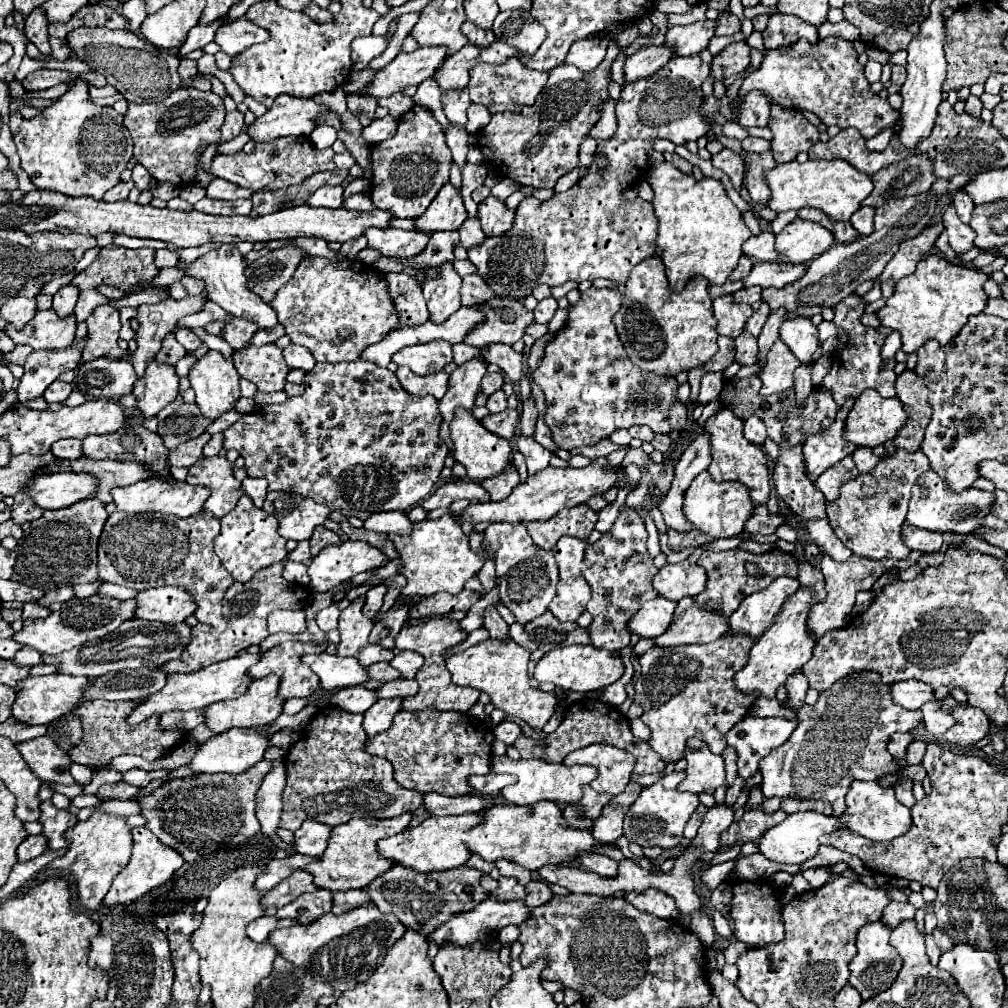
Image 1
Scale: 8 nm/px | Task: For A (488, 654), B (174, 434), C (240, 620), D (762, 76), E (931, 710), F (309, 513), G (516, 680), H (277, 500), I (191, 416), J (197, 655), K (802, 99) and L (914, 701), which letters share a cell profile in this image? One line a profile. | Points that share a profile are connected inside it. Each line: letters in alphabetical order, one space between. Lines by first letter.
A G
B I
C J
D K
E
F H
L

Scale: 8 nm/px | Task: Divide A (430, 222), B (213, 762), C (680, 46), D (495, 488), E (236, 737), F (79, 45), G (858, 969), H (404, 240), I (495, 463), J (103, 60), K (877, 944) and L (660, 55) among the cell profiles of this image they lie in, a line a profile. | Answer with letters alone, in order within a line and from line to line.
A
B E
C
D
F J
G K
H
I
L

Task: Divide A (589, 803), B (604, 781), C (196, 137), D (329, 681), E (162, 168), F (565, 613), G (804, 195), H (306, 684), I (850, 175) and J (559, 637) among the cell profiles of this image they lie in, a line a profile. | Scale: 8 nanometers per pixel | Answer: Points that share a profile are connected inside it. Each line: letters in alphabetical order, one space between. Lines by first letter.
A
B
C E
D
F
G I
H
J

